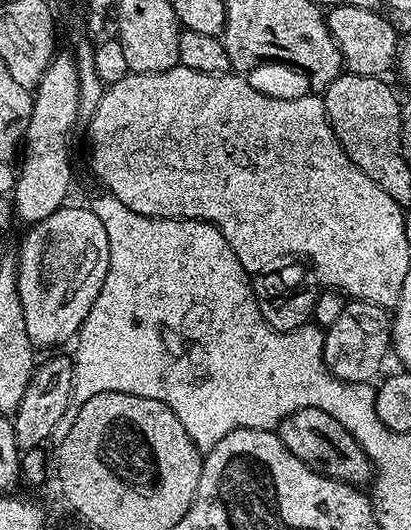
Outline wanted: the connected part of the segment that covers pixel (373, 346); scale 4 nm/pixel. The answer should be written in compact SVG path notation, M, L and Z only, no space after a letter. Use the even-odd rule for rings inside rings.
M356 300L346 301L343 312L325 330L325 347L323 356L325 364L332 374L345 379L347 382L368 382L374 381L373 377L381 370L385 357L391 354L391 314L388 309L376 306L370 302L359 302Z

